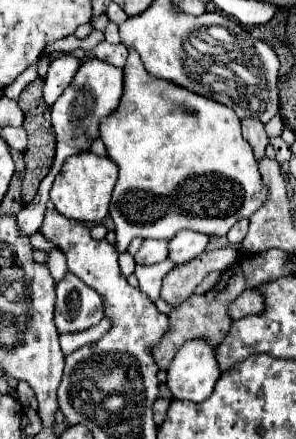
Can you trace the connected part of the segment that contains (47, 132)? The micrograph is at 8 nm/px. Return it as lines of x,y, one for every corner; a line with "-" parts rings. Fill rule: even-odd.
37,77
31,85
25,87
25,91
19,97
19,107
25,113
25,131
29,135
29,145
25,151
25,165
27,165
27,173
23,177
23,201
25,205
35,197
39,183
43,181
43,177
49,173
51,165
53,165
53,155
55,155
55,131
51,125
51,107
47,107
47,103
43,101
43,79

